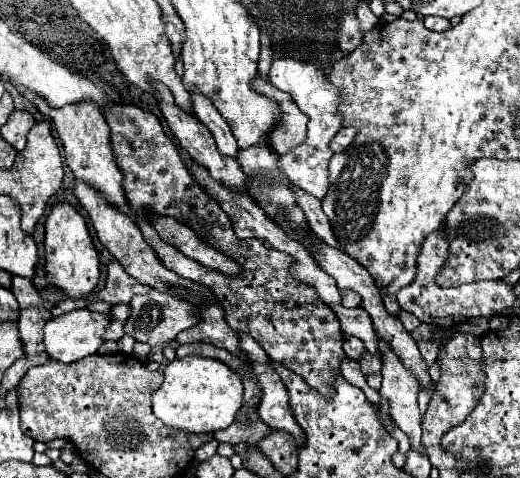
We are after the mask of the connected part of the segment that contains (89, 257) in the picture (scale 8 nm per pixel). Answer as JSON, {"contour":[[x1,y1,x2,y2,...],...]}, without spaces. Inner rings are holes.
{"contour":[[57,203,45,223,45,273,51,287,63,291,71,299,83,299,99,281,99,257,87,231,85,219,69,205]]}

